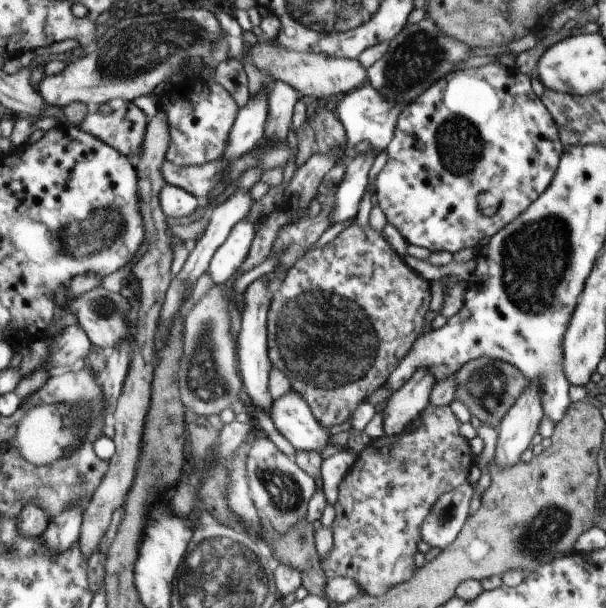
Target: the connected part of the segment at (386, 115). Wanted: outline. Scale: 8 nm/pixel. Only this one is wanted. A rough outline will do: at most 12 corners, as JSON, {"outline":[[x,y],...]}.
{"outline":[[370,84],[336,98],[343,153],[368,140],[379,154],[393,138],[401,103]]}

